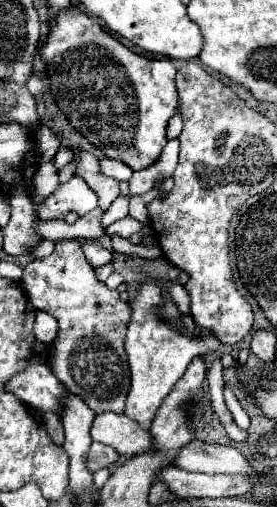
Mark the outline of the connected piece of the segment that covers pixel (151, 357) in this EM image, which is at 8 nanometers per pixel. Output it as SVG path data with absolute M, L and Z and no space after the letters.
M155 283L143 285L133 299L133 315L127 325L127 339L125 339L125 353L131 369L131 389L127 395L125 415L137 421L145 431L149 431L163 399L169 395L177 379L185 373L187 365L195 355L219 353L221 341L215 335L205 335L203 339L181 335L169 327L165 327L161 313L157 307L161 305L161 289Z

